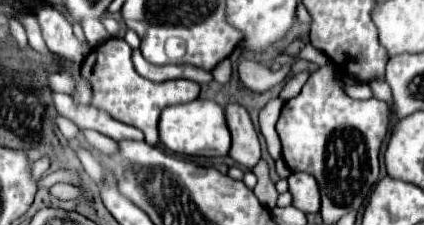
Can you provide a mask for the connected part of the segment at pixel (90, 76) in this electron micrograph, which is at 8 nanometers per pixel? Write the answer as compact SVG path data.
M108 39L102 45L94 47L92 53L82 61L82 77L92 87L90 105L106 111L116 121L138 127L144 133L148 145L158 145L160 141L158 119L160 119L162 109L168 105L176 105L176 103L188 103L196 99L200 93L200 85L188 79L154 83L154 81L140 77L132 63L132 49L124 39Z

